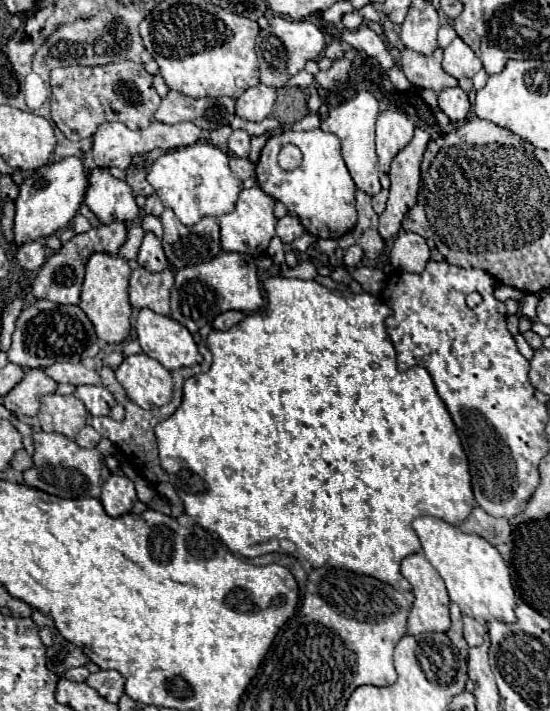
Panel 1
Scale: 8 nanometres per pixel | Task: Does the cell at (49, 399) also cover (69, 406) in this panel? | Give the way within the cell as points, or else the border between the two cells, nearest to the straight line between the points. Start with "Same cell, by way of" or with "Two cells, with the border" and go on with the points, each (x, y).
Same cell, by way of (59, 402)

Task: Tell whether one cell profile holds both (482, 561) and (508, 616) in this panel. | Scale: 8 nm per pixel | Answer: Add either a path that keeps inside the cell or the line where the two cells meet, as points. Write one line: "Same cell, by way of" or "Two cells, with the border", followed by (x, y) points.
Same cell, by way of (496, 581), (501, 599)

